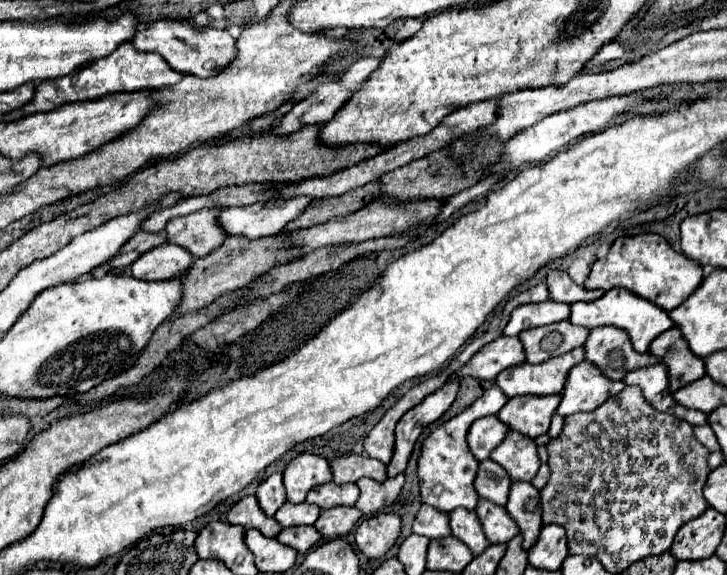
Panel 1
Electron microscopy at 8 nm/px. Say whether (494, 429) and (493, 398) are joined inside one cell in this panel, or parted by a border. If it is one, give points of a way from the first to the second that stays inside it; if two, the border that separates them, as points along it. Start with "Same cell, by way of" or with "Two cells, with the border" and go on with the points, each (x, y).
Two cells, with the border (479, 462), (470, 452), (467, 443), (468, 430), (478, 418), (496, 415)

